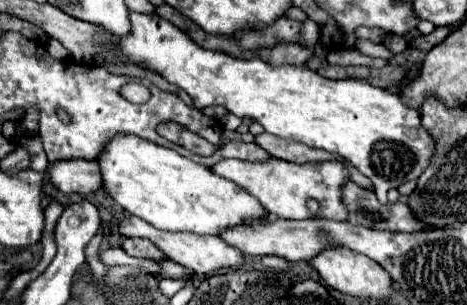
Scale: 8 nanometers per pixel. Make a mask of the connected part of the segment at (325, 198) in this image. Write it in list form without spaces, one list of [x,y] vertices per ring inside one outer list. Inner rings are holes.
[[[271,158],[261,164],[243,162],[243,160],[223,160],[213,166],[213,172],[245,188],[255,196],[273,216],[287,220],[307,220],[307,218],[329,218],[329,220],[347,220],[347,208],[343,204],[343,186],[349,182],[349,172],[341,162],[311,162],[311,164],[293,164],[279,158]],[[313,198],[319,202],[319,210],[313,214],[307,208],[307,200]]]

